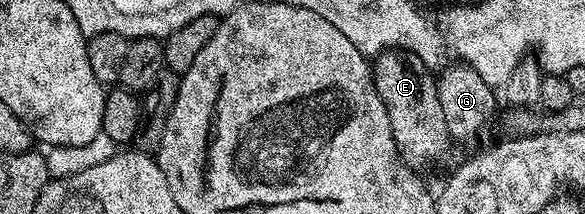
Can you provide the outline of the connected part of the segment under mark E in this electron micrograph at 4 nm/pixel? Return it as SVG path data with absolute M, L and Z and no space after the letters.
M386 50L372 59L373 83L387 108L391 132L395 136L397 151L408 166L421 168L437 162L451 146L447 120L439 104L438 79L419 56L408 52Z

